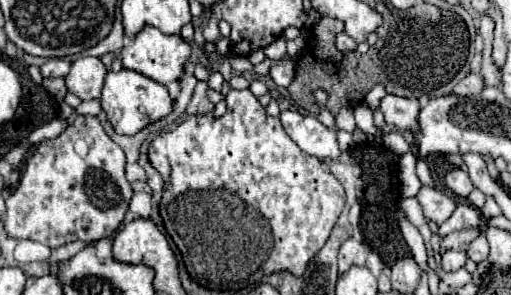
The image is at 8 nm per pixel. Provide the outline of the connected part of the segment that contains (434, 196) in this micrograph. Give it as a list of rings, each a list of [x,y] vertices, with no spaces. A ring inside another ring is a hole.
[[[430,186],[420,188],[418,200],[424,208],[424,216],[436,224],[444,224],[456,210],[456,202],[450,196],[446,196],[444,192],[440,192],[436,188],[430,188]]]

